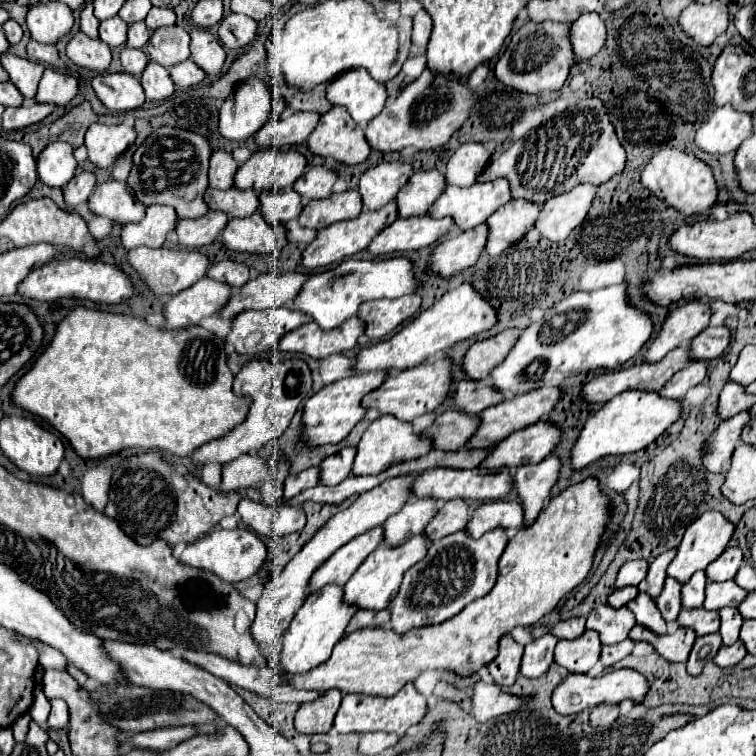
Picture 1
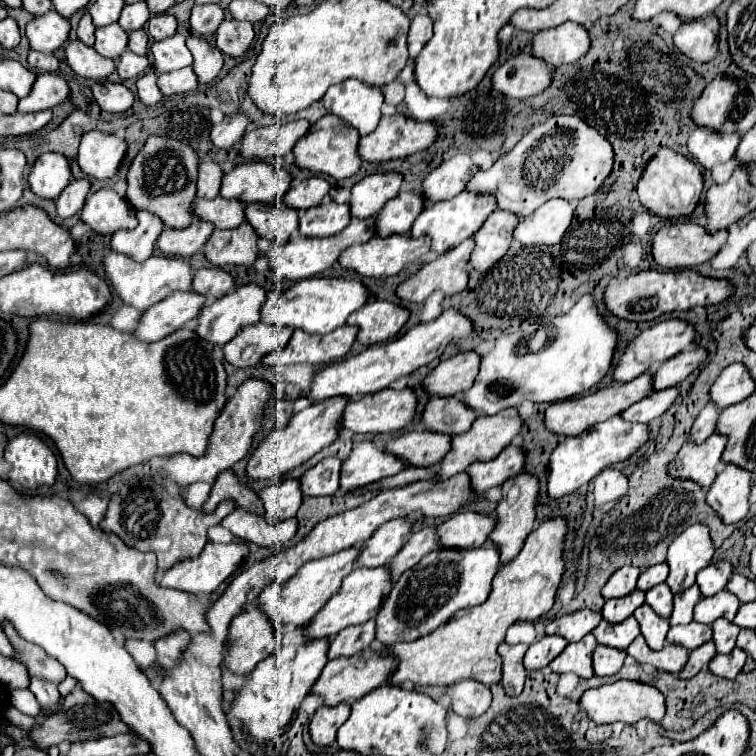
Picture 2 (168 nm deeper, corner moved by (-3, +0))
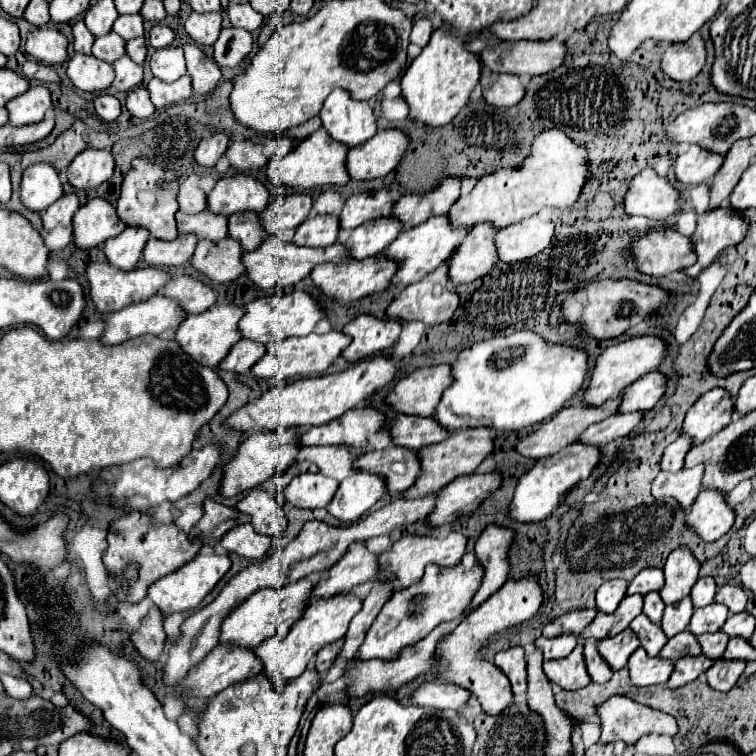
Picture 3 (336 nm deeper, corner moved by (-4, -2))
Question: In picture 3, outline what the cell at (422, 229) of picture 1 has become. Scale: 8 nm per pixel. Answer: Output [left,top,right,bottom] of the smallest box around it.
[308,258,396,304]

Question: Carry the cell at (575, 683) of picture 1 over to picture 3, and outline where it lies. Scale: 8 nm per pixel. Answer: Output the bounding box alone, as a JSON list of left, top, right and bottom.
[598,696,678,744]

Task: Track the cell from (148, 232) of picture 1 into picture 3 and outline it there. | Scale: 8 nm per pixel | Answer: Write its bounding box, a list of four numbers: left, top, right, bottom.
[102,226,150,270]

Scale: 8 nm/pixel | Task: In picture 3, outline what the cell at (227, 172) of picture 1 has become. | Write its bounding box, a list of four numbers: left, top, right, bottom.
[178,174,206,214]

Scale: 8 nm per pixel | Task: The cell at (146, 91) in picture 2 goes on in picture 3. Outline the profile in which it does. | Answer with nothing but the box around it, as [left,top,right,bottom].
[126,88,156,118]

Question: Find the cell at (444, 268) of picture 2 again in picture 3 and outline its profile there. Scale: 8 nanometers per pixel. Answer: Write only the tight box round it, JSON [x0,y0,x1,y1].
[386,266,458,326]

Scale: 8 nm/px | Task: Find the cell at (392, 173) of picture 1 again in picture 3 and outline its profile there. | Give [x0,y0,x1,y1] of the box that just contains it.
[340,190,394,230]

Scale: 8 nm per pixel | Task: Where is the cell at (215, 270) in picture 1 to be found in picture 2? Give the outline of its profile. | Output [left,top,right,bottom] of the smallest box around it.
[193,268,235,296]

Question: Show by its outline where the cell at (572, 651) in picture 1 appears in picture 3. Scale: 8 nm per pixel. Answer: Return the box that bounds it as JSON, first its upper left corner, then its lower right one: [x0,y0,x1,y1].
[544,644,590,690]

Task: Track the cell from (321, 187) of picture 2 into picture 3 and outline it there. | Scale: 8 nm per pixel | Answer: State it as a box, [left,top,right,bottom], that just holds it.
[260,194,312,236]

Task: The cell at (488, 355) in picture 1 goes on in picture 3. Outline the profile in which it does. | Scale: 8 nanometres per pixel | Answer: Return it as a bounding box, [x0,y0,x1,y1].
[384,364,448,416]

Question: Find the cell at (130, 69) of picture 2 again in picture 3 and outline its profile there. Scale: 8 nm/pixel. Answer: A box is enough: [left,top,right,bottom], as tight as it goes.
[112,56,142,92]

